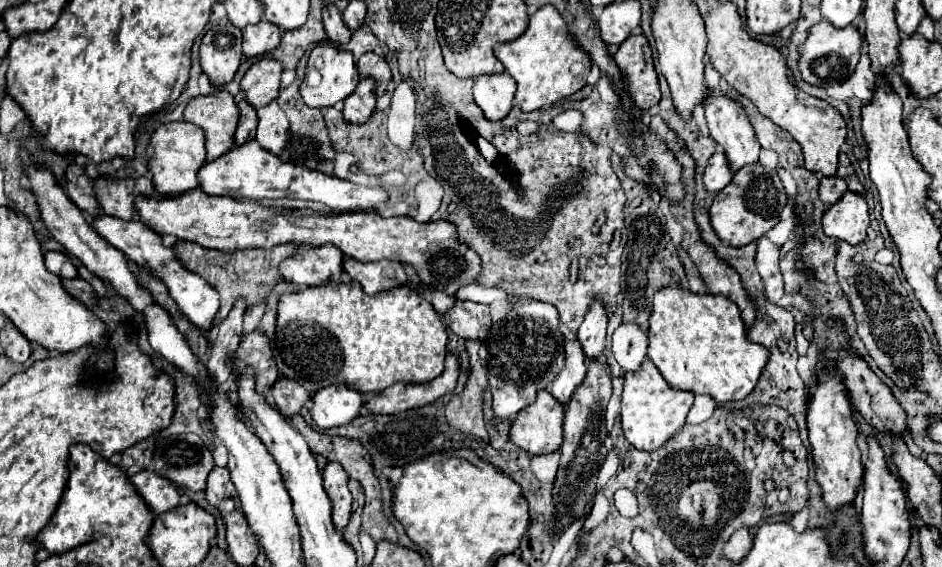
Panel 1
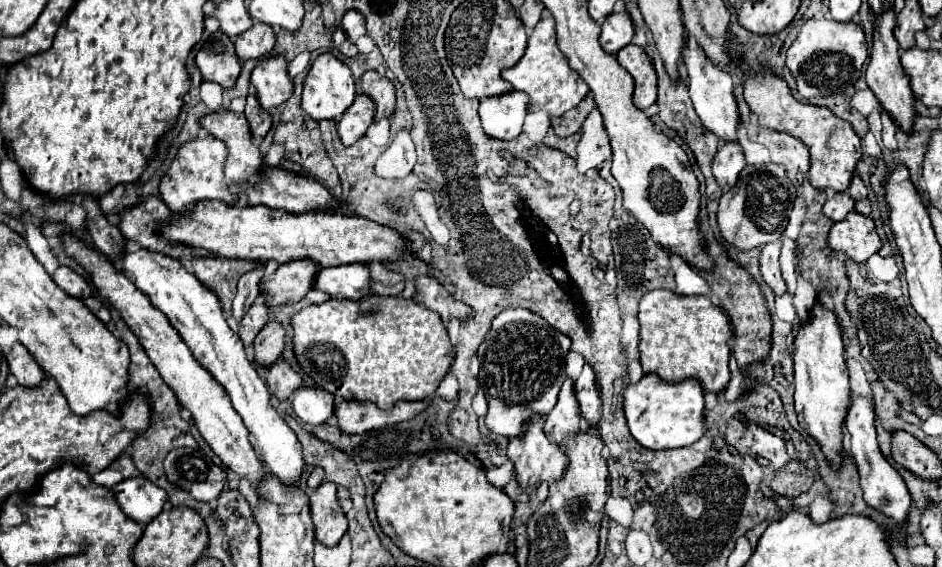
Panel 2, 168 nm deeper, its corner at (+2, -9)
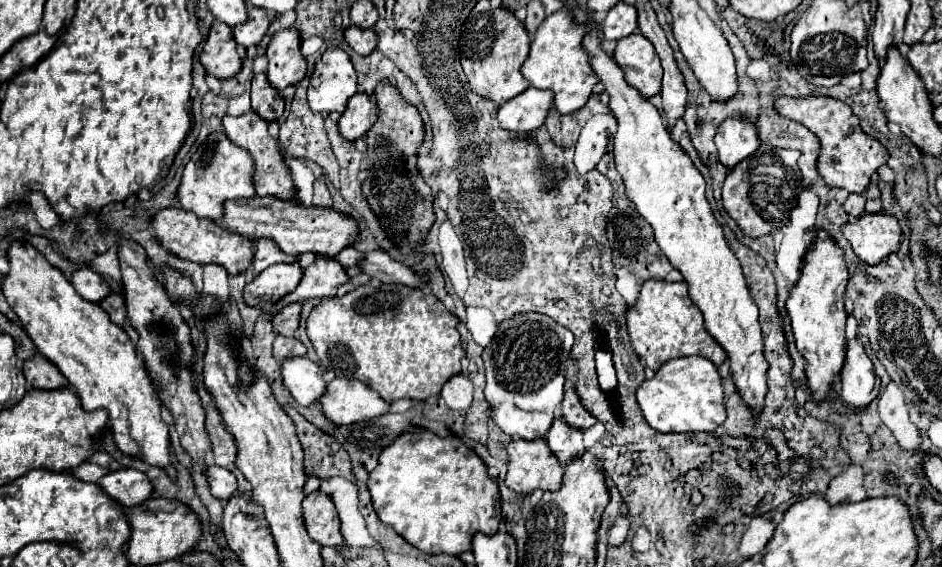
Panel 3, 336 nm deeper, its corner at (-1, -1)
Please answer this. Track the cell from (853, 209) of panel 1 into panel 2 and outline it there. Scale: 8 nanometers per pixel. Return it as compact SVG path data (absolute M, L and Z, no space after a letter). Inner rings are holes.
M848 212L842 222L836 222L828 234L828 244L832 250L848 254L856 262L866 262L868 256L876 254L882 246L874 222L858 212Z

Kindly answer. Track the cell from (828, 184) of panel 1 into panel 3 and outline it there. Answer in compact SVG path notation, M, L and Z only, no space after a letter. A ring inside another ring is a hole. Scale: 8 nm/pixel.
M849 194L849 198L847 198L847 202L845 202L843 208L845 208L845 212L849 216L855 216L855 218L863 216L865 214L865 196L861 196L861 194Z

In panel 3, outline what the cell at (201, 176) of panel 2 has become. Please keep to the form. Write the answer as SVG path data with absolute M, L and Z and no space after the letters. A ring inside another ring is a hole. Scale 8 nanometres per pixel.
M213 132L199 150L191 156L183 170L181 186L177 192L177 198L181 202L183 210L195 212L199 218L209 220L221 220L223 218L223 206L225 200L231 198L253 198L255 196L255 184L253 184L253 172L255 164L249 152L233 144L227 134Z

